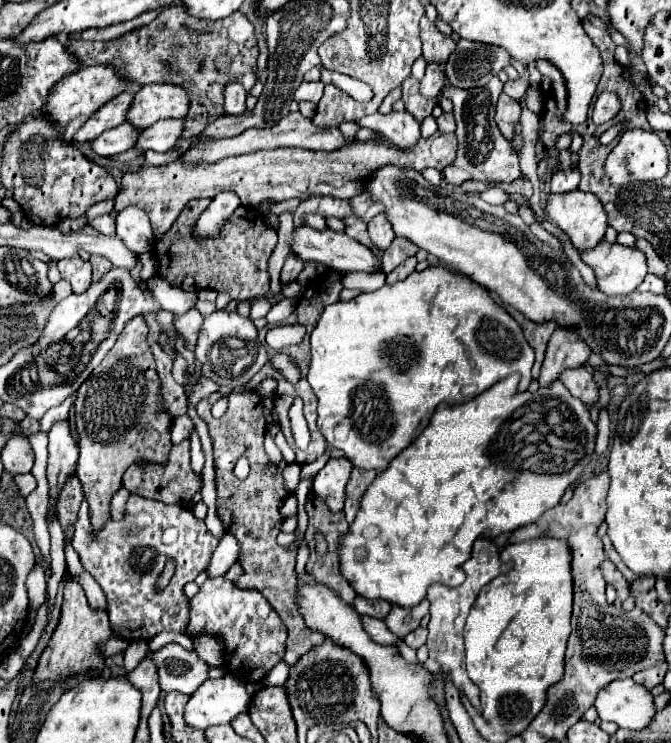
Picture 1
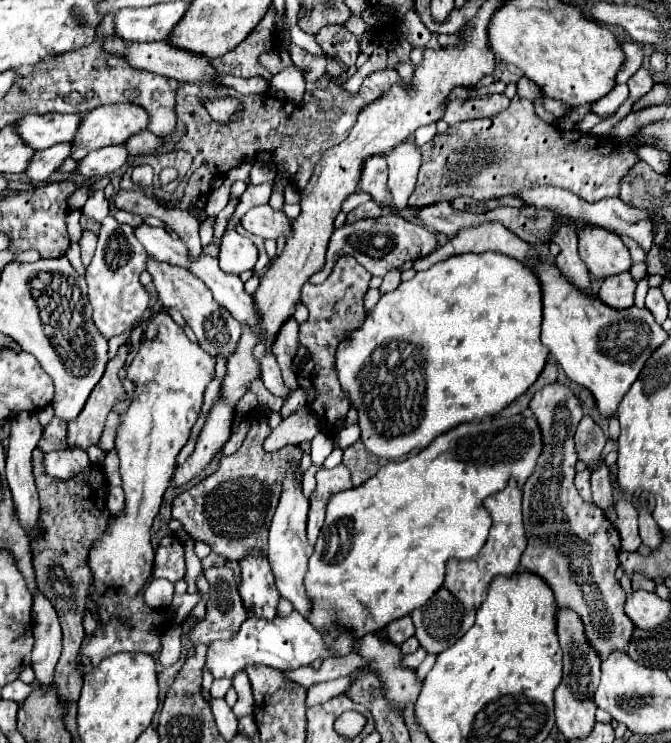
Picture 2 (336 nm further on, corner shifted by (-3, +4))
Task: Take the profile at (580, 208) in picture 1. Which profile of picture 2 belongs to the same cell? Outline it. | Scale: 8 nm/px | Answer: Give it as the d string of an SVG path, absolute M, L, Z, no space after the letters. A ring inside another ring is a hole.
M596 226L586 228L578 240L580 258L588 272L596 278L608 278L620 272L628 272L632 258L620 236Z

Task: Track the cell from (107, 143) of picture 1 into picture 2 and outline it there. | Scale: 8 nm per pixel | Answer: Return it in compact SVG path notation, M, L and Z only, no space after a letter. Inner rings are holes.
M56 144L52 148L34 152L34 156L26 168L28 178L34 182L44 182L70 156L70 148L72 148L72 144Z

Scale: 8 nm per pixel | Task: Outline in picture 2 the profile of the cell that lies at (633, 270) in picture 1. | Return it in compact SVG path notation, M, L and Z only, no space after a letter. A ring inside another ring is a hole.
M624 272L618 276L606 278L598 296L610 308L624 310L624 308L630 308L634 304L634 290L636 290L636 282L632 280L632 276L628 272Z

